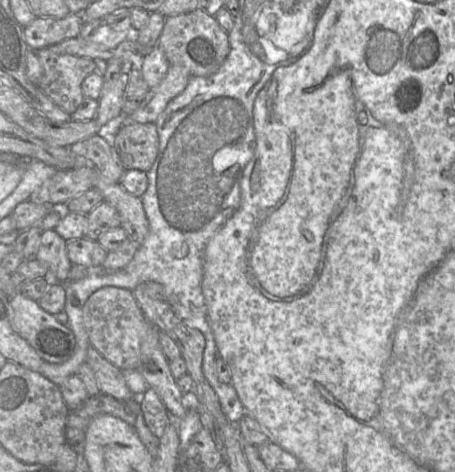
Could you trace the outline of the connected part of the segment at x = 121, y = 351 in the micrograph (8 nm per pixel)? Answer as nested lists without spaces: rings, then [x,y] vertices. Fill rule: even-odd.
[[[103,287],[95,291],[83,306],[83,323],[89,343],[107,361],[121,370],[136,370],[149,325],[132,291]]]

